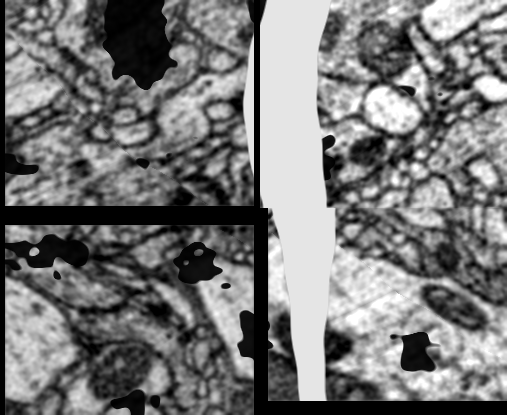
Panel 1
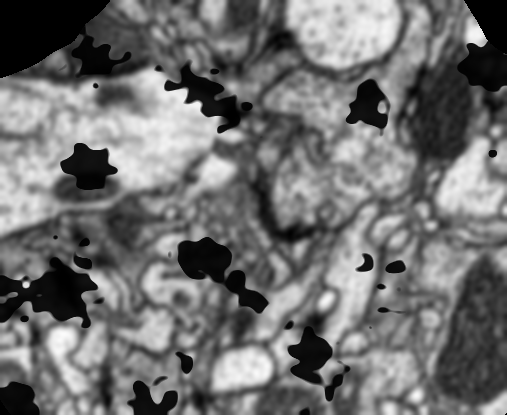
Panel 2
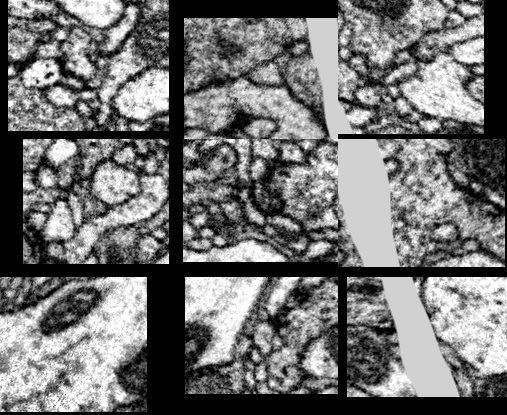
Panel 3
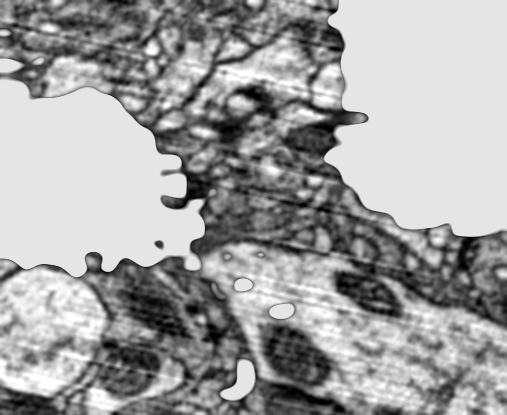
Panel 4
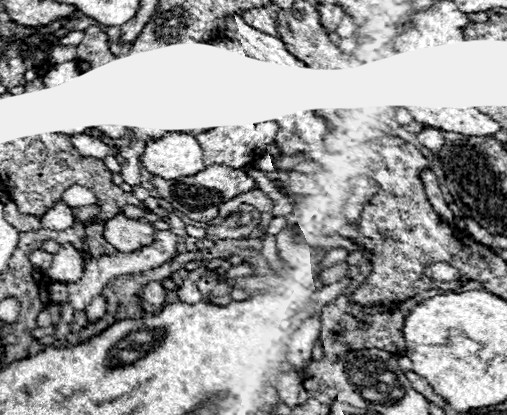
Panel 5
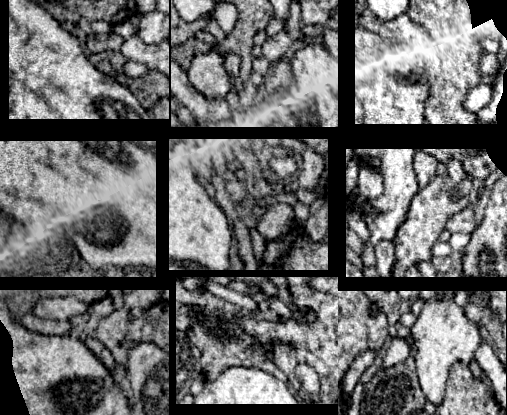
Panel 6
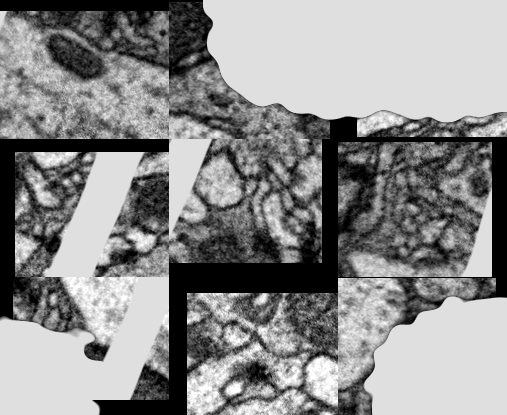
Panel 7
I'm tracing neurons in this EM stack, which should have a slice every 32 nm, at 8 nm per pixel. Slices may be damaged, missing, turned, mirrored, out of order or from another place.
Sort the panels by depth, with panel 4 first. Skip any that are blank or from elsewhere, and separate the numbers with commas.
4, 6, 5, 3, 1, 2, 7

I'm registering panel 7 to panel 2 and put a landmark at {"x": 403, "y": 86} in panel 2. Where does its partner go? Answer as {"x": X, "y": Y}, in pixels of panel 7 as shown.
{"x": 184, "y": 80}

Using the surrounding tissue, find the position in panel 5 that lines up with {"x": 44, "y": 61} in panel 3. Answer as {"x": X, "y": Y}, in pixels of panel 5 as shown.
{"x": 64, "y": 67}

